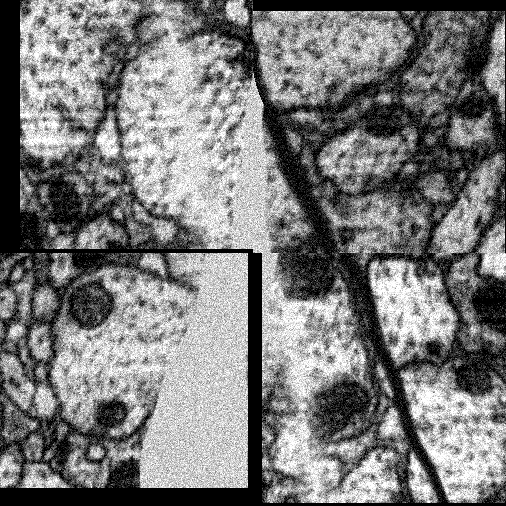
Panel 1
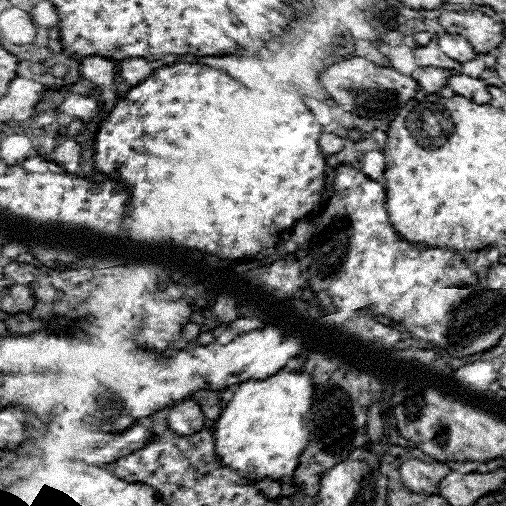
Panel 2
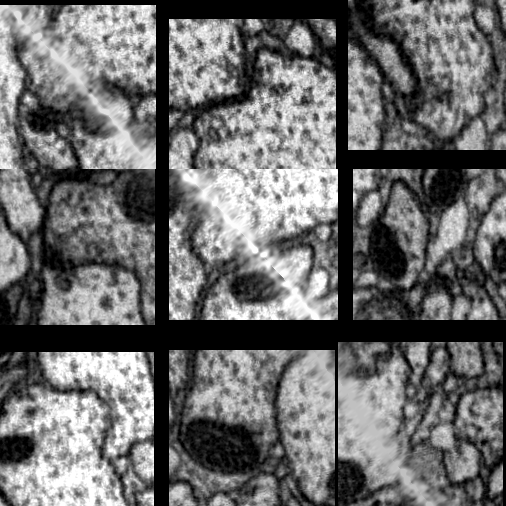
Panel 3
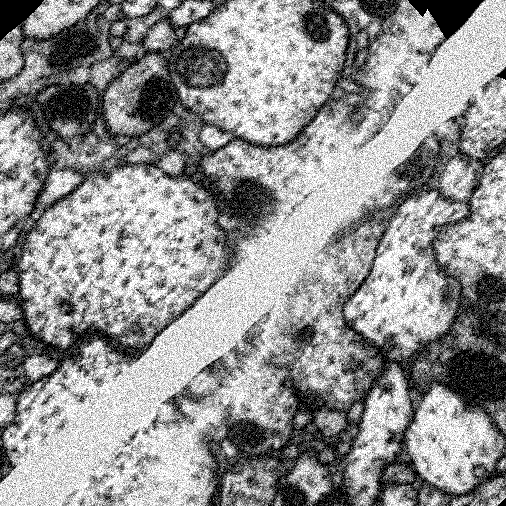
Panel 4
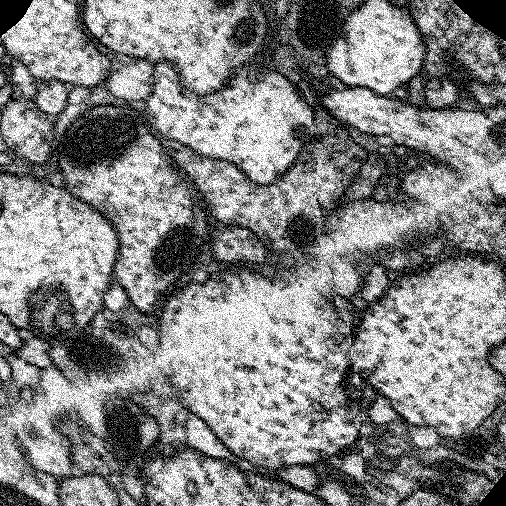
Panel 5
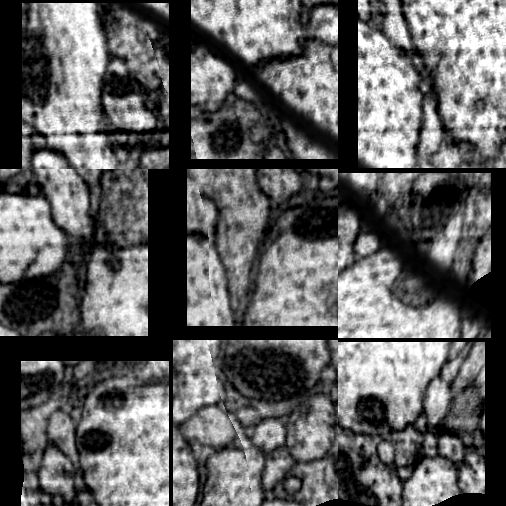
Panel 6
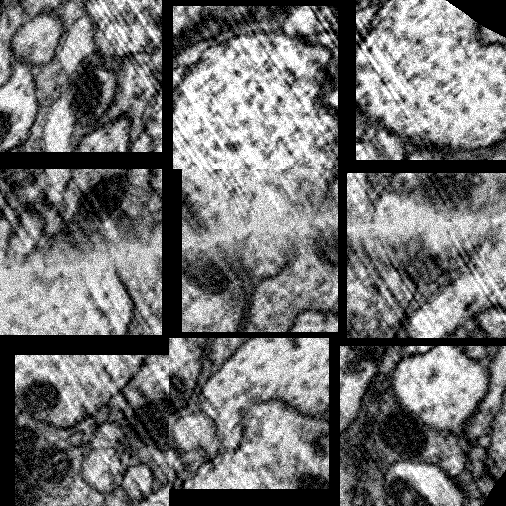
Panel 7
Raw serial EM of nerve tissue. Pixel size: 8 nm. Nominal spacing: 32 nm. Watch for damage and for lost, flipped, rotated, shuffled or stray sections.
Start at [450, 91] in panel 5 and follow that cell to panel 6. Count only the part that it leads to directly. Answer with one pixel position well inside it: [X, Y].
[48, 166]

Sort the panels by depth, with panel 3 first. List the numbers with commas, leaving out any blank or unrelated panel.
3, 7, 6, 5, 2, 4, 1

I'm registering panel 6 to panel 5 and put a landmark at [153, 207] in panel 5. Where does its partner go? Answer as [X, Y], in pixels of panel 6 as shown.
[298, 272]

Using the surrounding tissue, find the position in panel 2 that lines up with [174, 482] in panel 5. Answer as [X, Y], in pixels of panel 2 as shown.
[250, 14]

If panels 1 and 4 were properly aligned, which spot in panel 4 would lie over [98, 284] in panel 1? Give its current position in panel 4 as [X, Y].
[190, 85]

